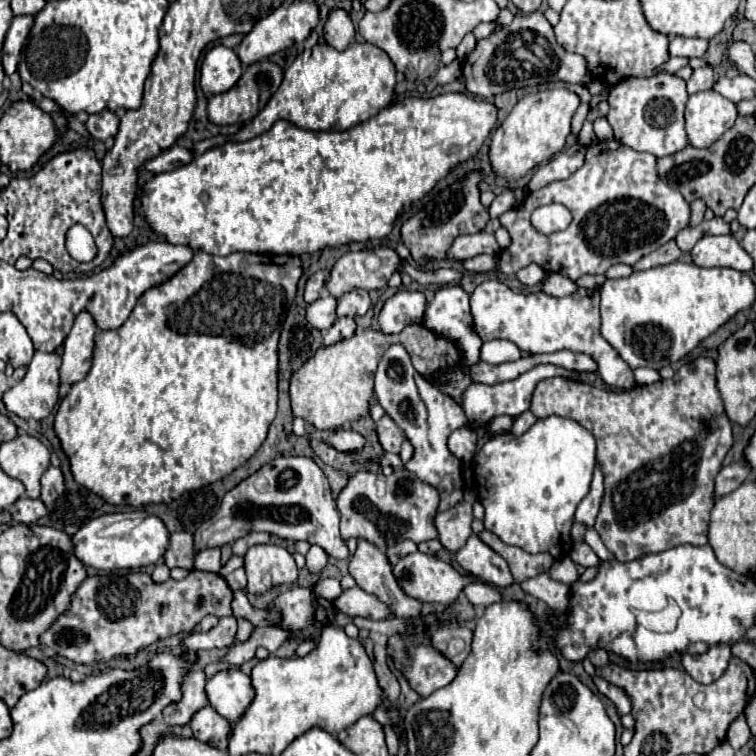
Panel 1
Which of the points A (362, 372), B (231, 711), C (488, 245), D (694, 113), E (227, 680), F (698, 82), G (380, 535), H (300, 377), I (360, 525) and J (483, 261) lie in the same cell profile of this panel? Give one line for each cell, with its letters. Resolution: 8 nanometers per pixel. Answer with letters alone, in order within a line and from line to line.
A H
B E
C
D
F
G I
J

